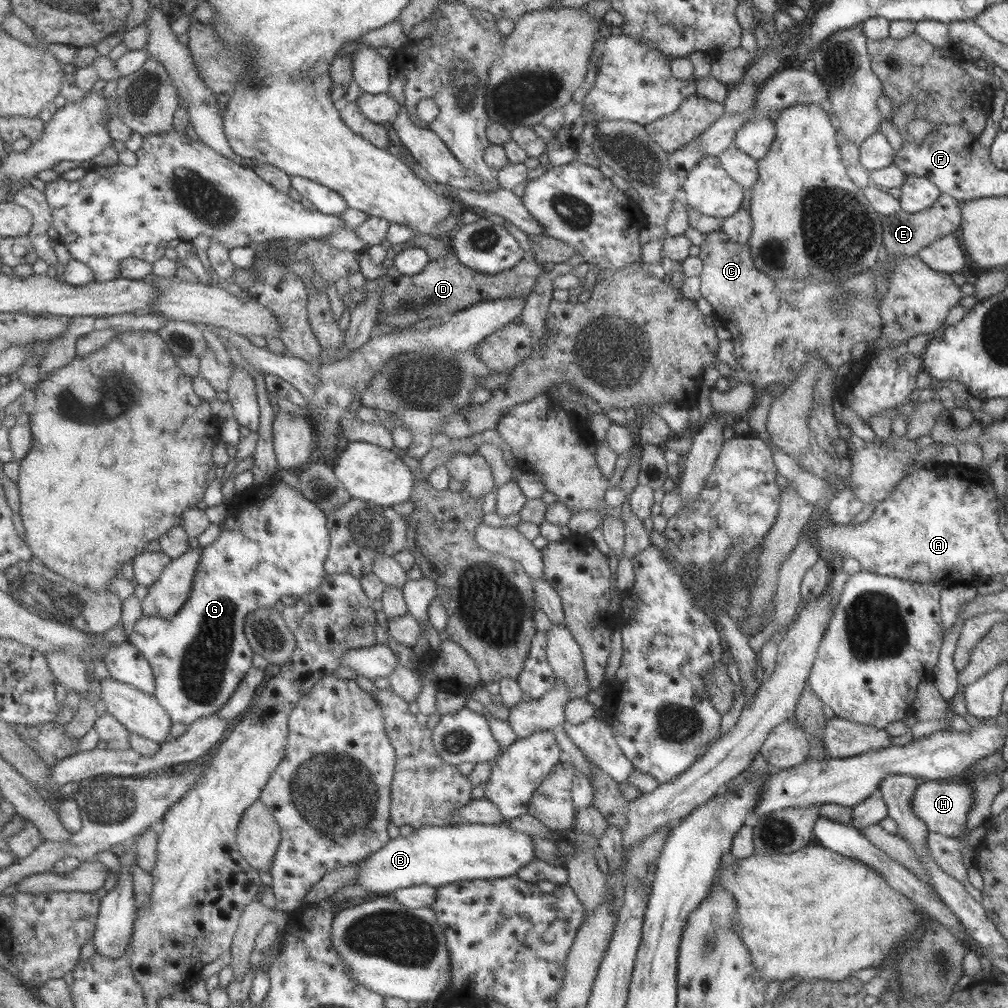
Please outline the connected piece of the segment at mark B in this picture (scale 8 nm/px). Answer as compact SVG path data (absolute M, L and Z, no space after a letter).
M505 821L501 824L467 824L429 826L414 829L407 837L397 835L369 858L356 864L356 877L354 884L361 886L370 896L385 897L398 888L419 886L425 884L431 887L443 886L457 881L475 879L503 878L515 874L527 862L535 859L535 849L529 838L529 834L511 830Z

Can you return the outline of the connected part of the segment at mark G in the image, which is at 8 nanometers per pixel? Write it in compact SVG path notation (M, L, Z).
M271 476L251 488L253 502L265 508L228 508L219 526L218 538L202 548L192 595L183 608L169 618L144 615L128 638L139 647L153 667L157 685L154 695L158 701L169 712L173 722L188 727L217 714L251 668L253 654L250 644L245 642L244 621L247 613L257 608L272 607L281 596L295 599L313 592L326 575L323 563L330 545L327 514L278 476Z

